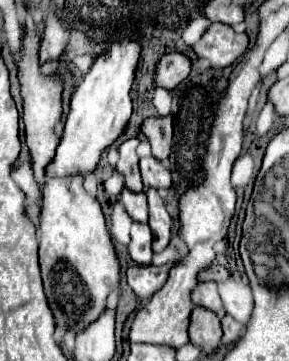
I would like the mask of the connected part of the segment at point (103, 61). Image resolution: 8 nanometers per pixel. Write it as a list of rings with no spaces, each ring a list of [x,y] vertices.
[[[137,39],[113,41],[103,53],[97,55],[89,73],[83,77],[83,81],[79,83],[79,87],[75,89],[75,93],[71,97],[71,109],[69,109],[69,115],[65,119],[61,143],[57,147],[57,153],[55,153],[55,161],[51,161],[51,165],[47,169],[47,173],[51,177],[63,177],[63,175],[75,175],[75,173],[87,175],[87,173],[95,171],[101,153],[123,133],[123,129],[131,117],[131,85],[135,81],[139,57],[141,57],[141,43]]]

